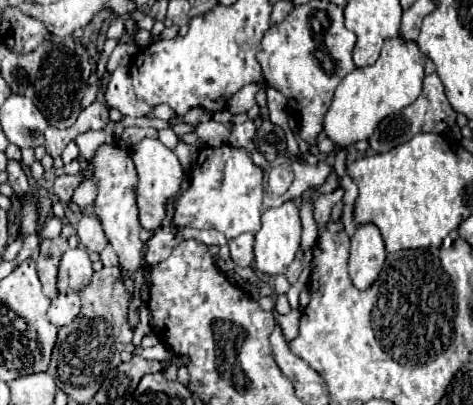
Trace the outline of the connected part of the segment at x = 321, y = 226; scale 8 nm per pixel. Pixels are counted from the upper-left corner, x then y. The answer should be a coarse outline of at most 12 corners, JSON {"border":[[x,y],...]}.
{"border":[[343,187],[313,201],[317,229],[325,231],[331,209],[343,197]]}

